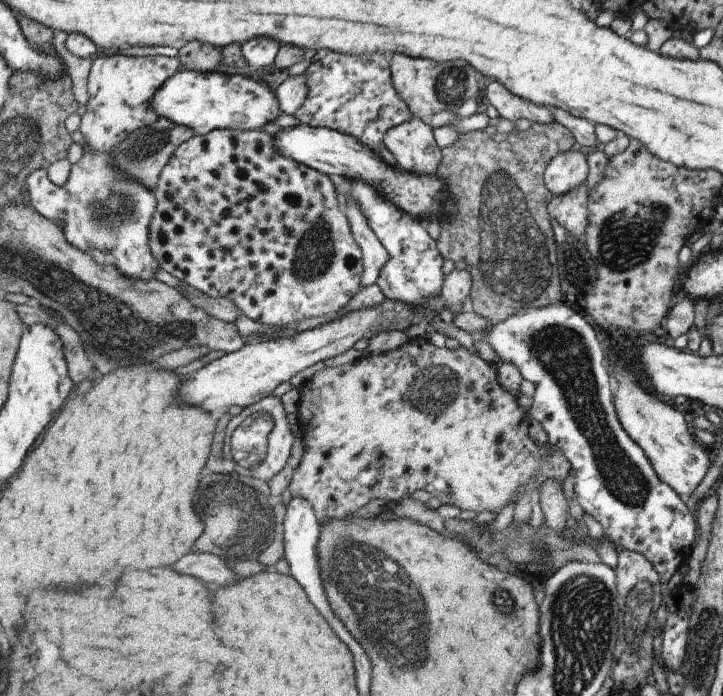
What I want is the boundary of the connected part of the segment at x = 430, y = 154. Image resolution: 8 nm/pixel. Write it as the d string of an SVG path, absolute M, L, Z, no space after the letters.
M413 118L391 128L385 136L385 146L403 170L435 176L445 160L445 152L439 148L433 130L435 128L431 128L423 118Z

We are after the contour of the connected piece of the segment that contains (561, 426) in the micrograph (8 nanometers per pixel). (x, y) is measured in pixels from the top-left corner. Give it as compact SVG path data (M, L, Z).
M555 302L545 308L527 308L507 322L495 324L487 334L481 334L481 340L491 344L503 362L519 366L523 380L535 384L533 402L527 412L531 420L541 424L549 444L569 460L575 472L575 500L583 512L601 524L603 540L611 542L617 552L631 550L643 554L661 576L667 610L667 624L661 628L661 664L675 674L687 658L689 616L697 596L693 586L681 582L669 590L667 584L691 558L695 520L685 508L685 500L657 478L645 452L619 424L607 382L607 358L603 358L595 330L583 320L583 314L577 314L563 302Z

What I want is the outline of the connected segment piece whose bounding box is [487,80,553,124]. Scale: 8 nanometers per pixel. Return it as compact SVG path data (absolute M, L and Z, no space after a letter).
M493 80L487 88L487 104L495 106L501 118L507 118L513 122L519 118L527 118L531 124L551 124L553 122L551 108L539 106L521 96L515 96L507 86L503 86L497 80Z

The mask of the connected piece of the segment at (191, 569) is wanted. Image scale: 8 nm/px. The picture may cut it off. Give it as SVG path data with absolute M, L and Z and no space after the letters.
M191 552L189 556L181 558L175 564L175 570L181 574L197 576L197 578L207 580L217 586L229 586L229 584L235 584L237 580L241 580L221 556L201 554L201 552Z

